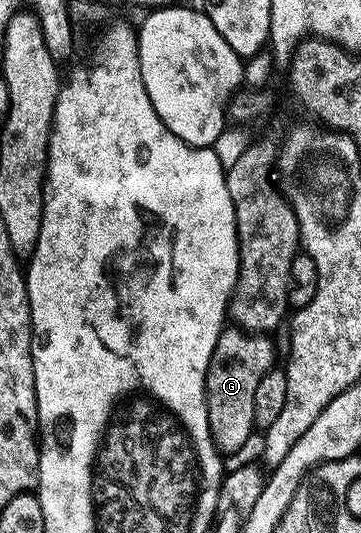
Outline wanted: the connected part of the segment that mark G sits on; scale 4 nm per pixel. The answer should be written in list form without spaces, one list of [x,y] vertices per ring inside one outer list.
[[[228,326],[216,342],[216,350],[206,371],[206,405],[210,433],[223,454],[240,451],[249,442],[250,435],[256,432],[256,385],[276,364],[274,344],[270,339],[263,333],[250,333],[237,326]]]

